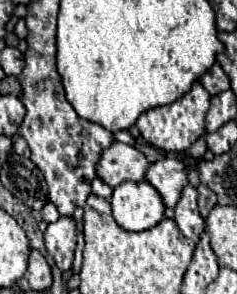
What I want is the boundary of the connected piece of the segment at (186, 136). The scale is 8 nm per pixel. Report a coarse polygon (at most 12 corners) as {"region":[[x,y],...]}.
{"region":[[199,82],[179,100],[143,112],[141,136],[181,154],[205,134],[211,102]]}

